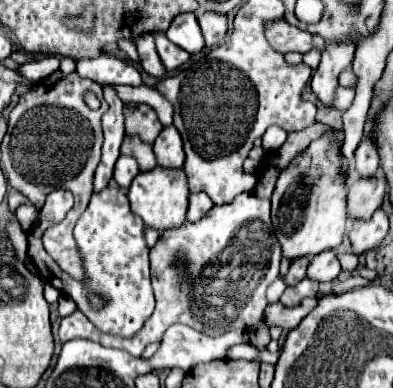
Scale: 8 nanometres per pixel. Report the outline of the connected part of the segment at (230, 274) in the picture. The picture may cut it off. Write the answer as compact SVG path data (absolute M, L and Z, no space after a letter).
M243 192L235 196L233 202L223 204L223 206L213 206L205 218L199 222L185 222L181 228L165 230L157 244L149 252L151 260L151 280L153 280L153 290L155 290L155 312L147 318L145 326L133 336L133 338L117 338L111 334L101 334L85 314L75 310L71 316L65 316L61 320L59 328L59 338L61 342L67 342L71 338L87 338L93 342L99 342L109 348L121 348L127 350L131 356L141 356L145 346L151 342L157 342L163 338L165 330L171 324L187 324L195 330L201 330L205 334L221 334L231 322L233 328L245 328L249 330L259 318L263 316L263 310L267 306L265 290L269 284L275 282L279 274L279 262L281 262L281 246L273 234L271 226L270 199L257 198L251 192Z

